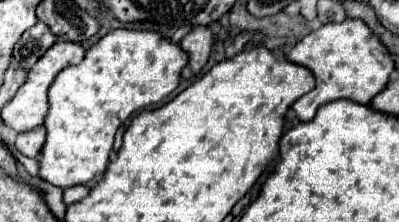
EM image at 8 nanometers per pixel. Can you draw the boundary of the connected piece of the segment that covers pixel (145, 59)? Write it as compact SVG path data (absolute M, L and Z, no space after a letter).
M114 29L106 33L98 43L94 43L82 63L66 67L52 83L48 91L50 111L46 115L46 143L42 149L40 177L60 189L88 183L96 173L104 171L110 161L110 151L114 147L114 133L126 119L158 101L168 97L180 83L182 69L188 63L188 53L180 49L174 41L152 29Z

